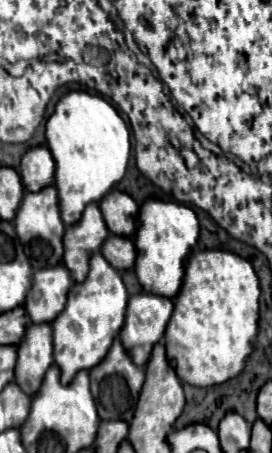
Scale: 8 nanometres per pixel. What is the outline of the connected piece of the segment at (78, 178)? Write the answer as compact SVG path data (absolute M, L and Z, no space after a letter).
M68 92L46 122L46 138L56 160L54 186L60 196L62 220L72 226L80 222L88 204L100 202L124 178L130 158L130 132L116 108L100 94Z

